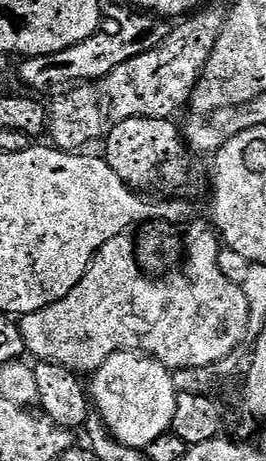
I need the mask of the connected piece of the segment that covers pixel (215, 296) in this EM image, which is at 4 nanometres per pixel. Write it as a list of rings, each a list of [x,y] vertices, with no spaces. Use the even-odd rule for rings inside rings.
[[[206,224],[198,227],[188,239],[183,239],[189,278],[176,274],[165,282],[156,282],[160,280],[140,269],[136,243],[133,235],[130,235],[131,233],[125,232],[106,240],[80,283],[65,298],[19,319],[25,351],[41,362],[52,362],[73,370],[80,376],[88,376],[105,364],[111,354],[120,351],[137,351],[156,359],[169,371],[177,372],[200,370],[203,366],[211,368],[240,348],[250,325],[248,302],[241,283],[226,280],[218,268],[216,255],[222,249],[222,242],[216,230]]]

